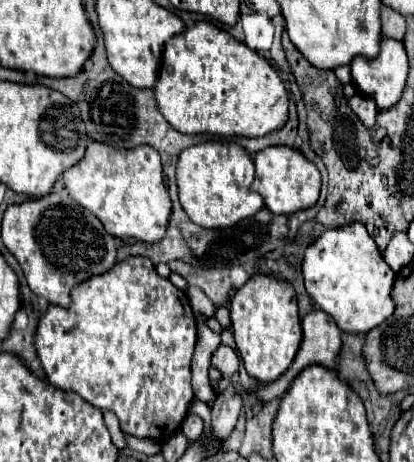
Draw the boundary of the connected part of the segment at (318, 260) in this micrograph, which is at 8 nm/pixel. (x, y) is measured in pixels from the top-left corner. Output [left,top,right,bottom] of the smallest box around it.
[303,224,395,334]

